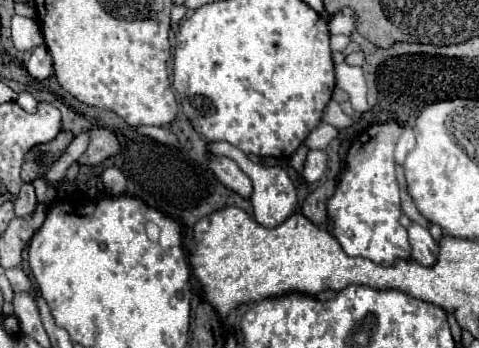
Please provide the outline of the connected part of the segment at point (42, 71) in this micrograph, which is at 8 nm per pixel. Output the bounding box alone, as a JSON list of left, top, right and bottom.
[30,45,54,81]

